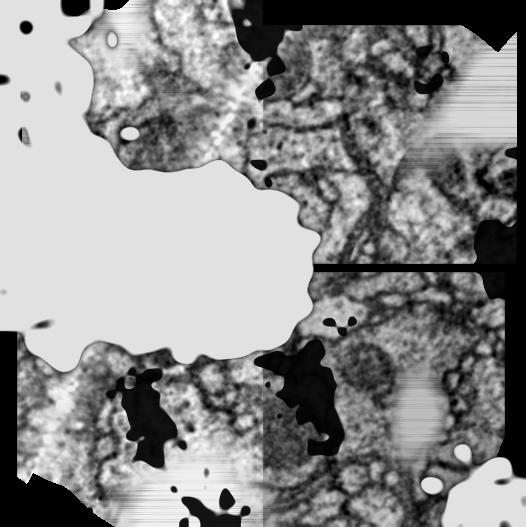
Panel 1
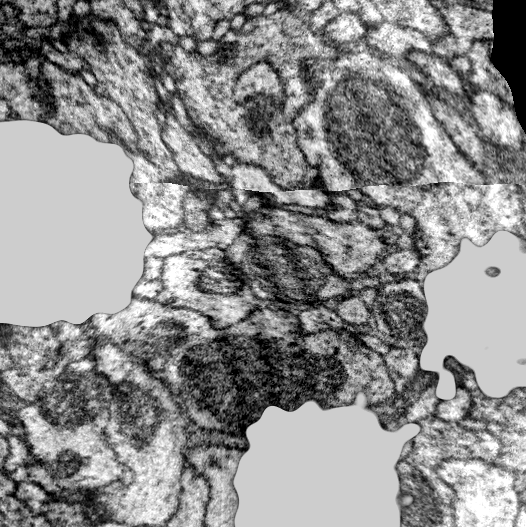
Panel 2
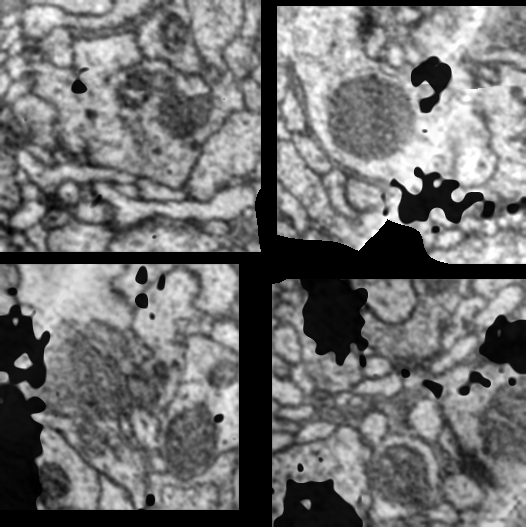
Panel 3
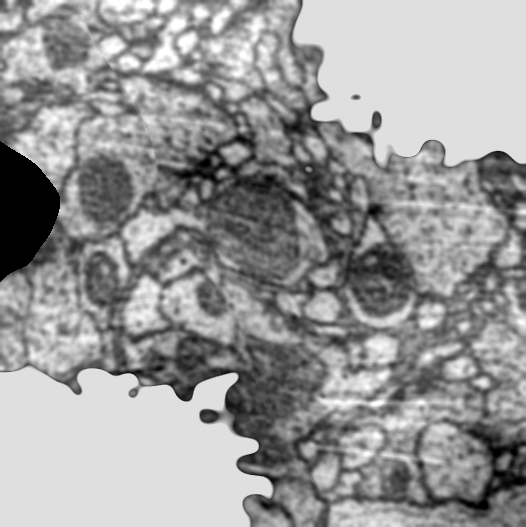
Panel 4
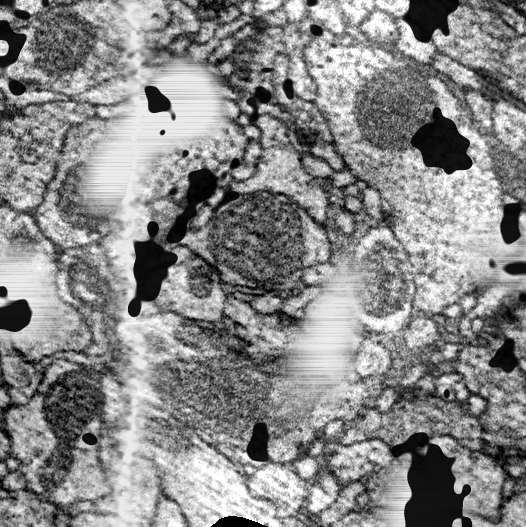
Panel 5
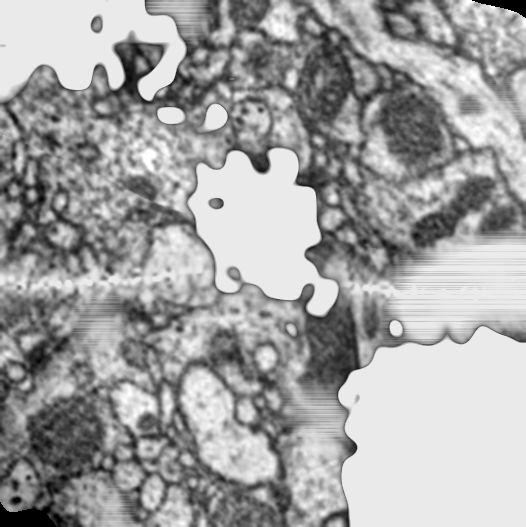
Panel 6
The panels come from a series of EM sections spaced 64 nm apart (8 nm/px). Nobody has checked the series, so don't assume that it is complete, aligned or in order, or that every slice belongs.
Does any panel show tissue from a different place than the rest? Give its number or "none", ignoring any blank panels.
6

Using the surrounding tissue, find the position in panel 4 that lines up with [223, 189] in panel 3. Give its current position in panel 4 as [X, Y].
[34, 126]

